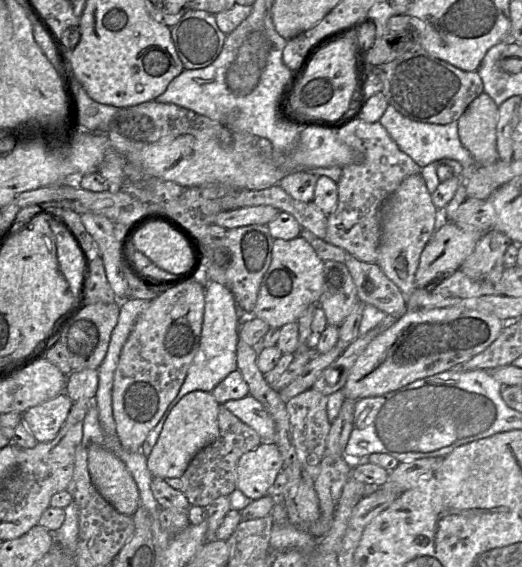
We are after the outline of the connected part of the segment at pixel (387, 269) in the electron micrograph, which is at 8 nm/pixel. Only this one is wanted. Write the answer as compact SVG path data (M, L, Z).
M420 173L404 179L382 207L377 264L404 296L409 296L416 289L415 273L419 257L437 230L435 228L437 212L438 209L432 203L431 194Z

